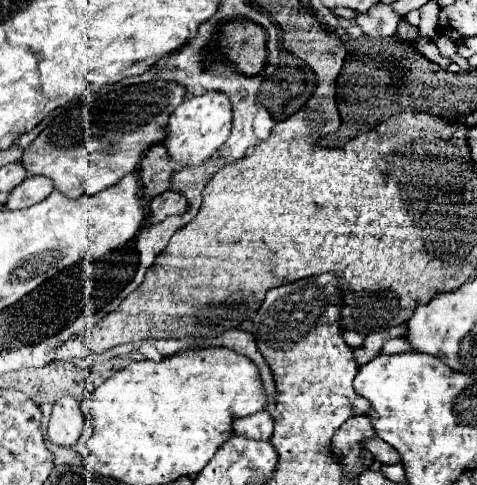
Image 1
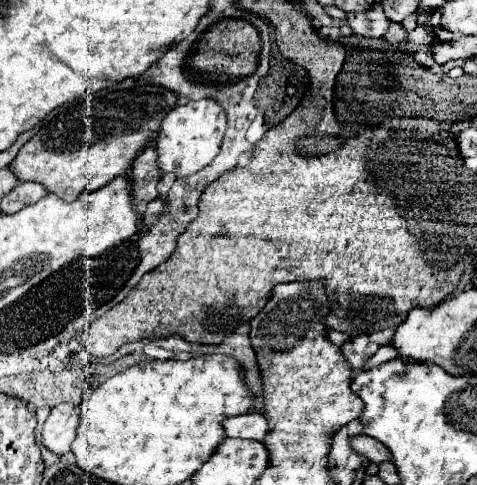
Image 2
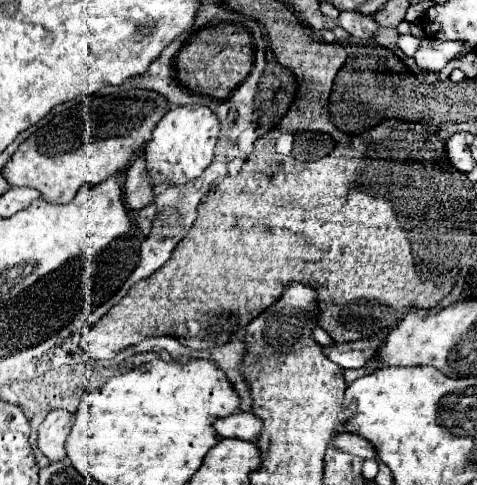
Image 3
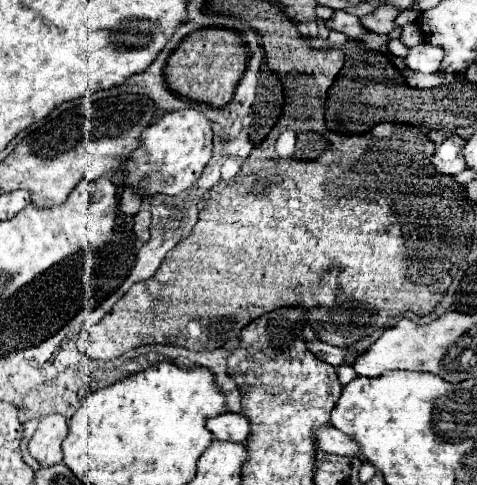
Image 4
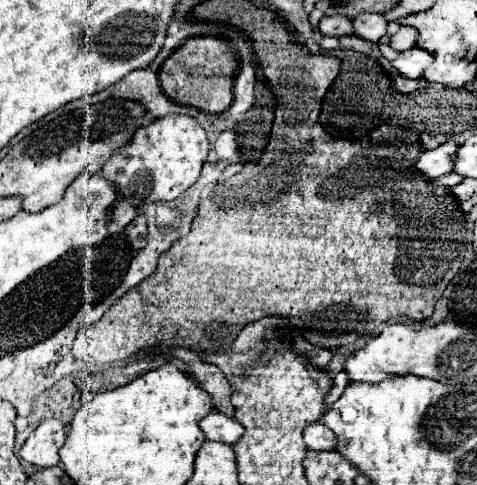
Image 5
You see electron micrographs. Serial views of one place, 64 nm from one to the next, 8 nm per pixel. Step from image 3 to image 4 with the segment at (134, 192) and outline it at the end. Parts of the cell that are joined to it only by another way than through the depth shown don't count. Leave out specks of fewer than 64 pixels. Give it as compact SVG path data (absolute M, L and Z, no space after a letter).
M126 188L122 198L120 198L120 204L118 204L118 212L126 218L132 218L136 212L140 210L140 198L132 196L132 192Z

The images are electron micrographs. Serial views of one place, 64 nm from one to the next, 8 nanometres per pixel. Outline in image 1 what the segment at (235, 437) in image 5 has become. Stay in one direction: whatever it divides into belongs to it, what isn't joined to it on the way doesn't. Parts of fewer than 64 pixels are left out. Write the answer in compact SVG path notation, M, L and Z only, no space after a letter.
M262 410L252 416L244 416L236 420L236 424L232 426L232 432L236 436L244 436L252 440L268 440L272 436L272 428L274 428L272 416L266 410Z

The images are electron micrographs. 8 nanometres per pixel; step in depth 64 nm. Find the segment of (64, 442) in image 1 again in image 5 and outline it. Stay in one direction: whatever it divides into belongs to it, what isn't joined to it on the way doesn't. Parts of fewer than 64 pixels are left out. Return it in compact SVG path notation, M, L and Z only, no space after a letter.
M56 418L44 420L24 442L18 456L36 468L48 468L60 464L58 450L64 446L64 424Z

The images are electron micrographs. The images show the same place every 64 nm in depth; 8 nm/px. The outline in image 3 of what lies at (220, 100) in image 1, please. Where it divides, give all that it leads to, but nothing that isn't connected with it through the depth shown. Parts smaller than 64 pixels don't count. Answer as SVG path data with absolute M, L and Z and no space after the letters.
M192 104L172 106L156 124L152 140L148 140L148 144L142 150L146 160L146 174L150 176L152 184L156 186L168 182L170 186L178 186L196 180L210 166L214 158L218 132L220 132L220 122L210 108Z

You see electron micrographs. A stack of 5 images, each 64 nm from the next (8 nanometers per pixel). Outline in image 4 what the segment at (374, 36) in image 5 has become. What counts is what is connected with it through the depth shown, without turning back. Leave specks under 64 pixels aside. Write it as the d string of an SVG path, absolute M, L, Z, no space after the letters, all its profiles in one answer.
M378 6L374 12L366 14L360 18L360 24L364 26L364 30L368 32L376 32L376 34L390 34L394 30L394 20L400 14L400 10L396 6Z

